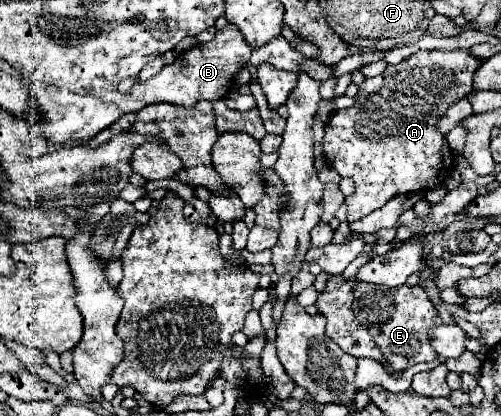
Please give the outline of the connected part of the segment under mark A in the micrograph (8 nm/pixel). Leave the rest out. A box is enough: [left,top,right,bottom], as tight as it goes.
[324,50,484,222]

